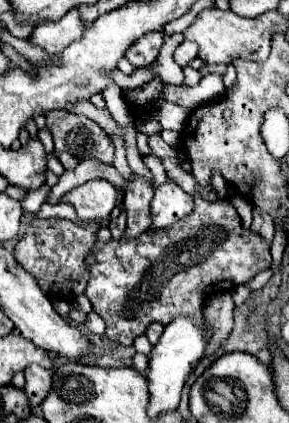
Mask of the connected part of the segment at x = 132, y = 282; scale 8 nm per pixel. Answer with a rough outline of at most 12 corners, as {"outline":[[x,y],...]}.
{"outline":[[228,200],[98,240],[84,294],[130,346],[272,264]]}

